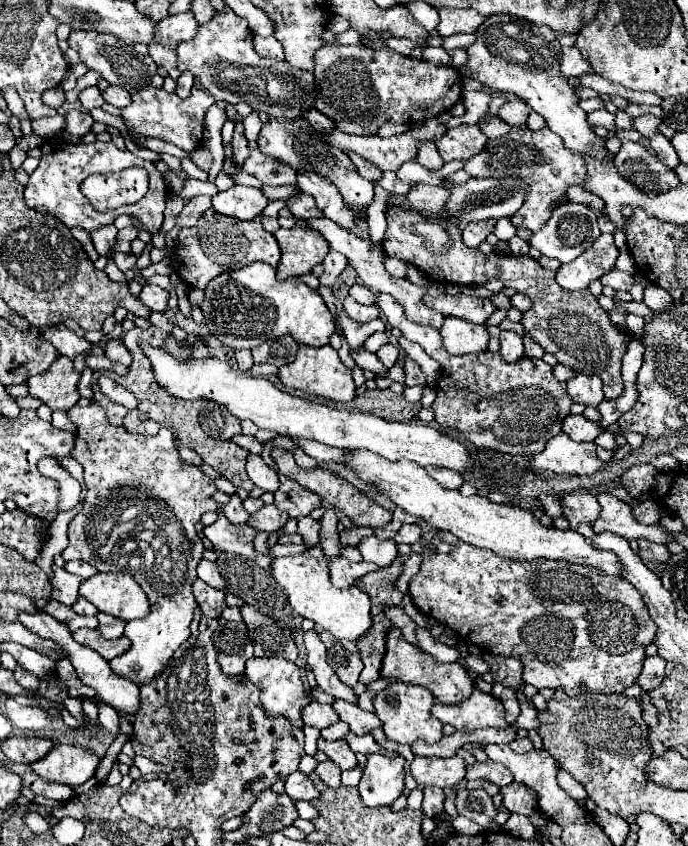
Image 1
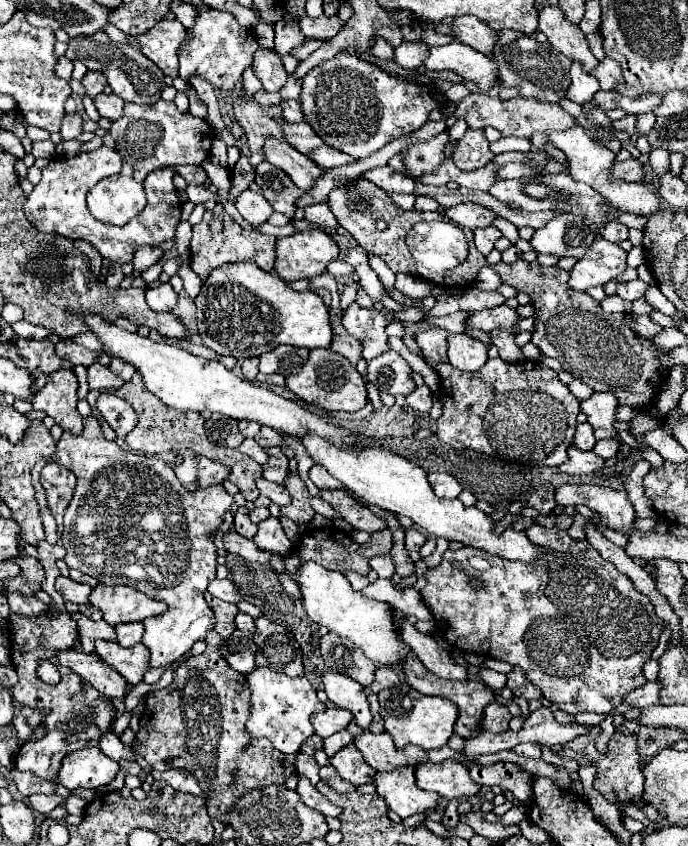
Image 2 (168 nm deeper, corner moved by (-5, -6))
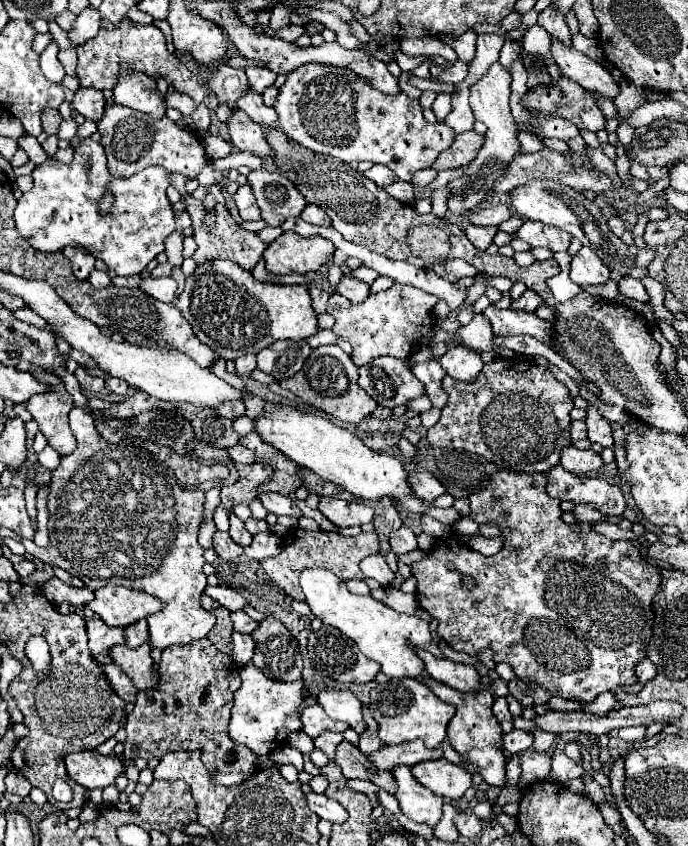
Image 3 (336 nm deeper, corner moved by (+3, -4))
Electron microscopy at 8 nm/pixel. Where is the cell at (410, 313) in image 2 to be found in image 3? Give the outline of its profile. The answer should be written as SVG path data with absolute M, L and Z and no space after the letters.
M396 282L386 292L370 294L360 304L352 304L348 298L342 298L340 294L330 294L326 312L336 320L332 332L352 344L350 358L356 362L358 368L370 364L380 356L394 356L412 368L414 366L412 354L416 352L414 344L422 342L424 336L436 326L434 318L436 302L438 302L436 296L420 288Z

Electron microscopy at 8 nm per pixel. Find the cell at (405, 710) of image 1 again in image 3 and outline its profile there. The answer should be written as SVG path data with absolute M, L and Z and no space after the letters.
M392 678L386 684L378 684L370 692L370 712L380 724L380 738L386 744L402 744L408 740L424 740L426 748L436 748L446 738L446 728L456 708L442 702L426 684L416 678Z

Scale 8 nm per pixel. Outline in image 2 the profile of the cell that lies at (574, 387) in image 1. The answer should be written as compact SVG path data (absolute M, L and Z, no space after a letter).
M594 392L588 400L580 402L580 410L588 416L588 422L594 428L594 436L598 440L602 438L616 438L614 430L614 408L618 406L618 400L610 392Z

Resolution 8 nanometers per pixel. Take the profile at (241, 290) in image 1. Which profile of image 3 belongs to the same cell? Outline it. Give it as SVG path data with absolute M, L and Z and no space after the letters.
M210 260L194 270L192 276L186 278L186 286L182 294L174 300L174 306L184 314L190 322L196 338L212 348L224 360L236 360L238 356L258 354L262 348L270 346L276 340L304 340L318 332L316 312L312 310L312 300L306 286L284 286L272 282L258 282L252 272L242 270L236 262L230 260Z

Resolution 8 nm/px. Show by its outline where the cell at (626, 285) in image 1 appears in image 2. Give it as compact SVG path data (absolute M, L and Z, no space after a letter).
M632 280L632 282L622 282L618 284L618 296L628 300L628 302L634 302L636 298L642 298L644 292L646 292L648 284L642 282L642 280Z

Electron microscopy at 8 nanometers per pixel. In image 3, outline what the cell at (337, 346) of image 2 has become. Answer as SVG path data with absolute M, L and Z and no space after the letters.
M318 330L314 336L306 338L306 342L312 346L312 348L318 348L318 346L324 346L324 344L336 344L338 336L332 334L332 330Z

